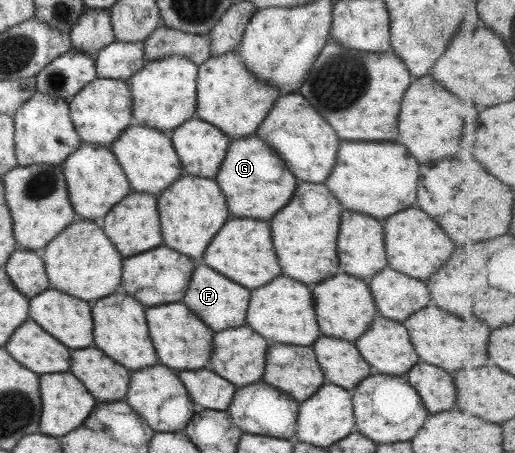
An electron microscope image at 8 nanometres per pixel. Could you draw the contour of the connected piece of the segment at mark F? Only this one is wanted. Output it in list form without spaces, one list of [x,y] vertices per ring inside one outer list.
[[[196,262],[187,282],[181,302],[184,306],[198,317],[211,331],[218,332],[234,326],[244,324],[246,316],[246,304],[248,304],[248,290],[234,284],[229,278],[214,272],[203,262]]]

